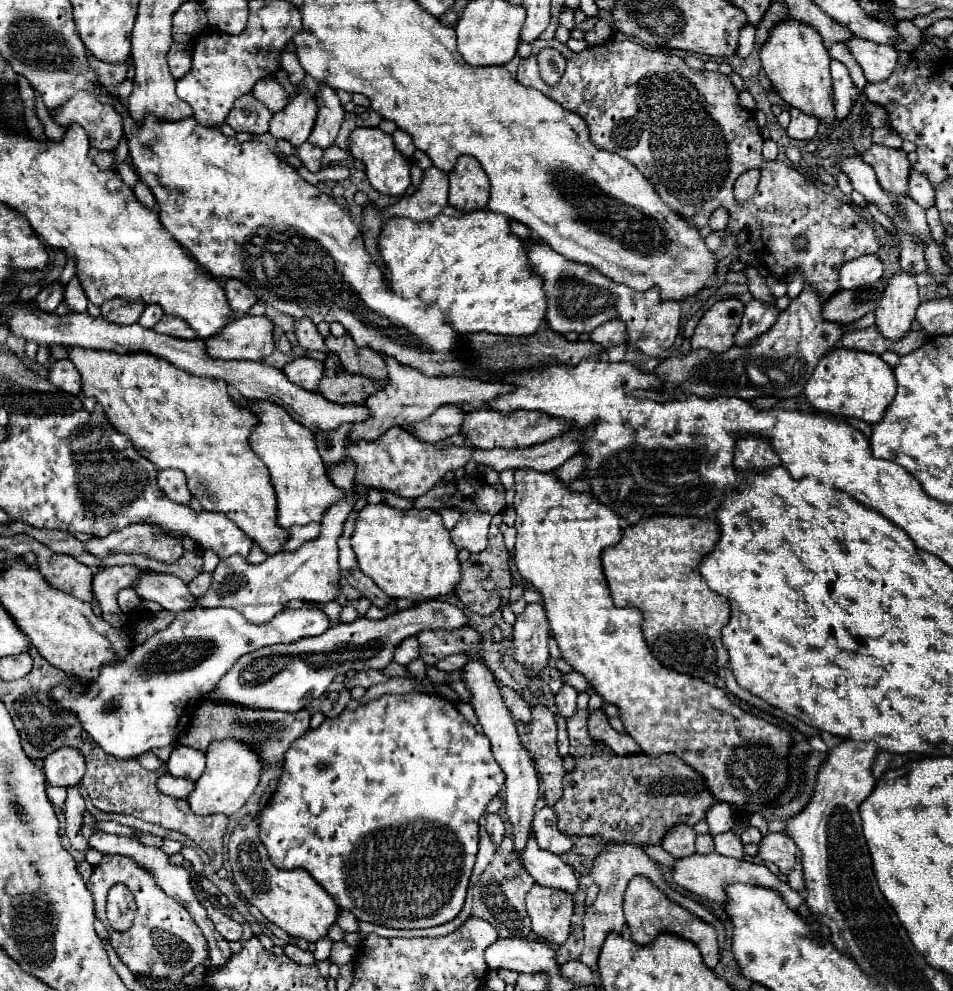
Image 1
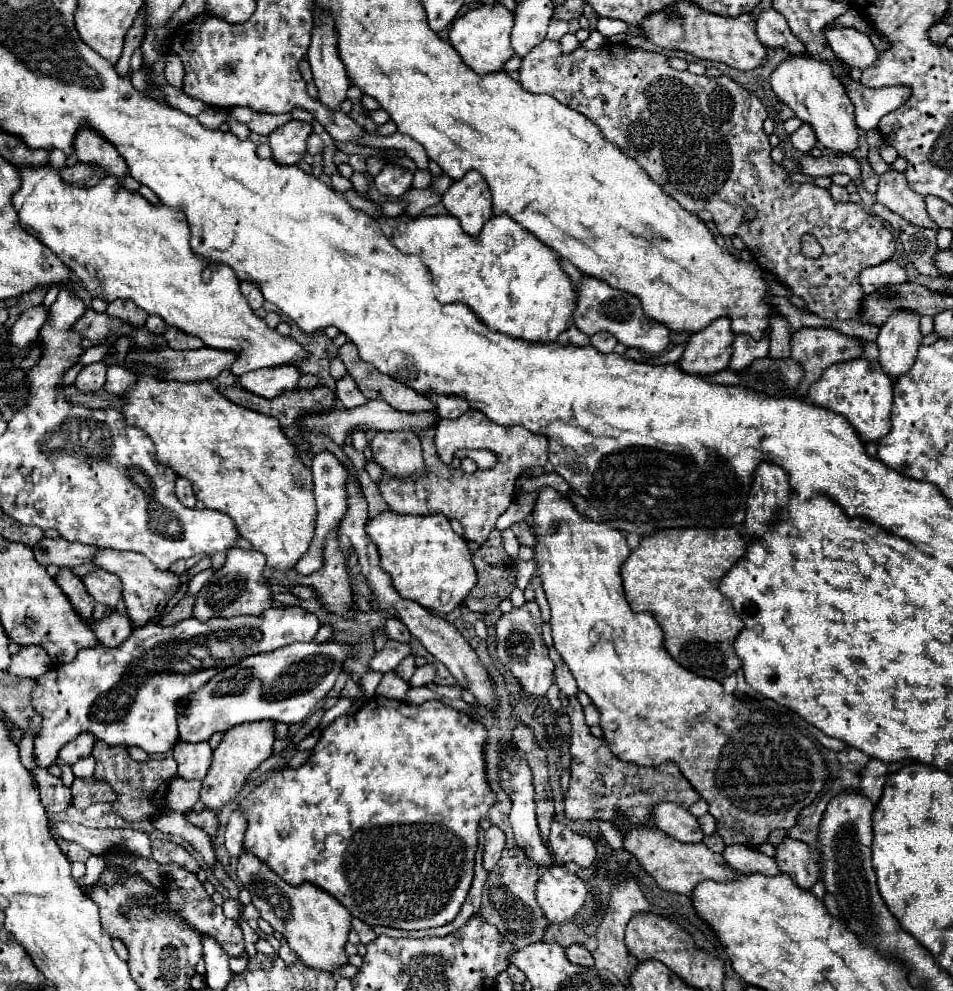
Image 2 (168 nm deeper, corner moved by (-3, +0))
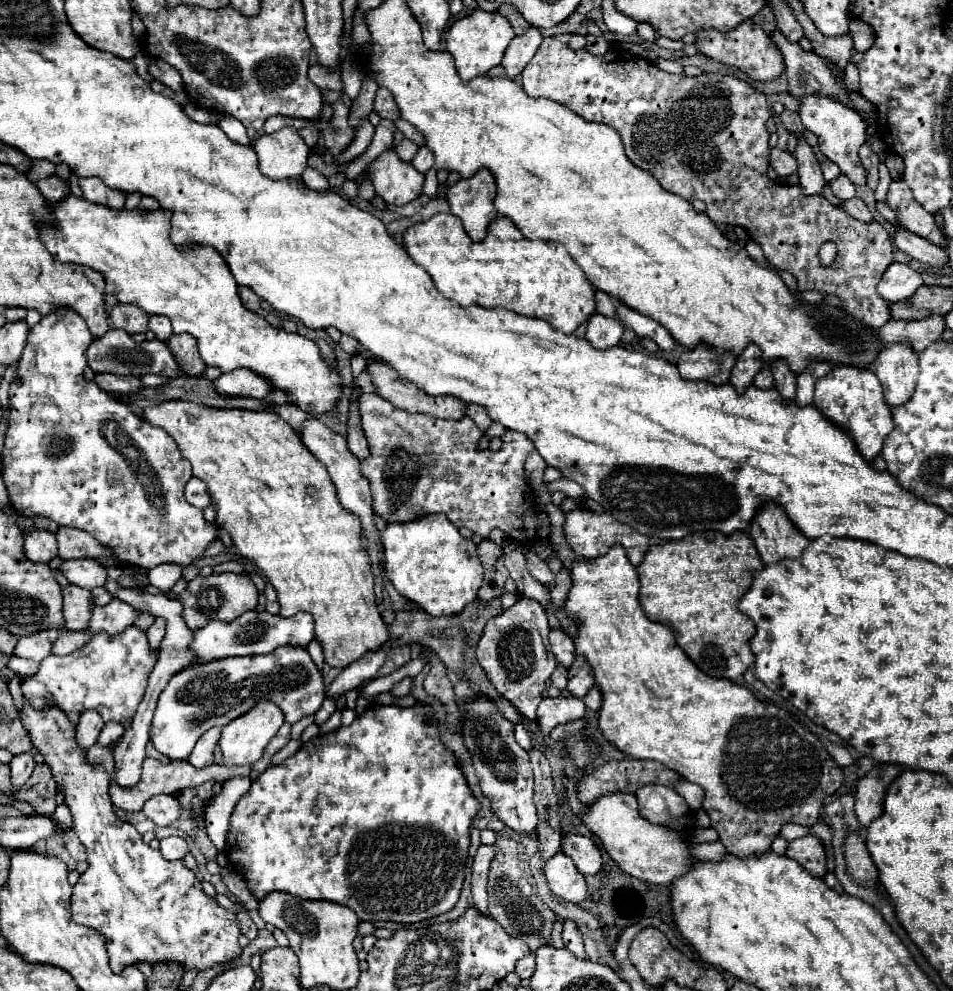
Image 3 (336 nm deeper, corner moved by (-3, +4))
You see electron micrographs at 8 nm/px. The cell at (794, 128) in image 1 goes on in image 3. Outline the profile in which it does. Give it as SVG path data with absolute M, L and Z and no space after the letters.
M804 137L798 139L794 157L798 161L798 175L800 175L800 185L804 187L806 195L814 195L814 193L822 193L822 187L826 185L822 171L820 171L820 163L812 151L812 147L806 143Z

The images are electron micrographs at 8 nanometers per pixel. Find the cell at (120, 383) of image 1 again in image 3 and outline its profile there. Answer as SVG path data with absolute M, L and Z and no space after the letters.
M196 405L196 409L168 409L168 411L158 411L160 407L150 407L144 409L142 419L150 425L162 427L178 445L180 453L184 459L192 463L192 473L194 477L202 479L208 485L208 495L212 499L212 507L216 511L216 525L226 529L234 541L234 547L242 557L248 557L250 561L256 563L256 567L268 577L268 581L274 585L280 601L280 615L290 617L296 611L306 611L314 617L314 637L322 643L326 663L330 667L348 667L354 659L360 659L366 651L378 649L386 639L388 639L388 629L376 609L376 597L372 589L372 569L370 569L370 559L366 555L366 547L360 539L360 519L356 515L350 515L348 511L342 509L342 505L336 499L336 489L334 483L330 481L330 475L326 473L326 467L304 447L300 435L292 431L292 427L274 411L240 411L240 409L216 409L208 405Z

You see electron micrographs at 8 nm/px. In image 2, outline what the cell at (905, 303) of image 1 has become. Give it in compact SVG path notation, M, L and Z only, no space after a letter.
M894 311L890 319L880 327L876 345L880 349L878 363L890 379L898 379L910 371L916 359L916 351L922 343L918 329L920 317L912 311Z

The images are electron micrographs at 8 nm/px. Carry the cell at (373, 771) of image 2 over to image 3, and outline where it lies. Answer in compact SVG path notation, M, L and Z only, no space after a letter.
M418 701L412 707L398 705L370 705L362 715L354 719L352 725L340 727L334 733L316 737L300 747L298 753L282 761L280 765L270 765L258 779L252 781L250 789L242 799L238 799L232 819L230 833L226 839L226 855L246 875L246 883L256 899L262 899L270 891L286 891L302 899L326 899L350 907L360 921L394 921L394 923L418 923L436 915L450 911L464 883L464 871L470 849L470 825L480 811L480 801L468 787L468 781L458 765L458 759L450 747L440 739L440 725L436 719L436 709L430 703Z

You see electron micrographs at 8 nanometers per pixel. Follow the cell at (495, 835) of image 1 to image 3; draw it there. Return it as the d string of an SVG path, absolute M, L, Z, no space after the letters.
M480 845L476 857L474 857L474 865L472 865L472 895L474 895L474 903L476 909L480 913L486 913L486 877L488 877L488 869L490 863L494 859L494 851L496 845Z

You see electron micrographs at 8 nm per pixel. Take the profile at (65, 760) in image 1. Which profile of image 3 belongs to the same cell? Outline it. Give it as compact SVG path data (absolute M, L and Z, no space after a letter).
M84 711L80 715L80 721L76 725L76 745L84 751L88 751L96 739L98 739L98 733L102 731L104 723L102 723L102 717L96 713L96 711Z

